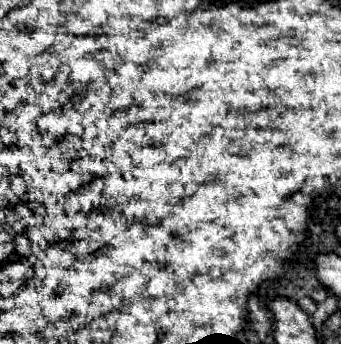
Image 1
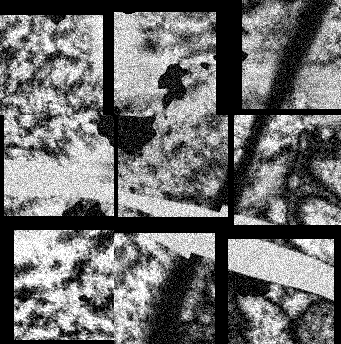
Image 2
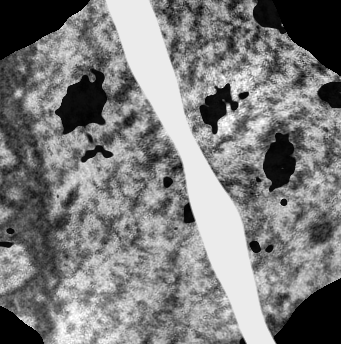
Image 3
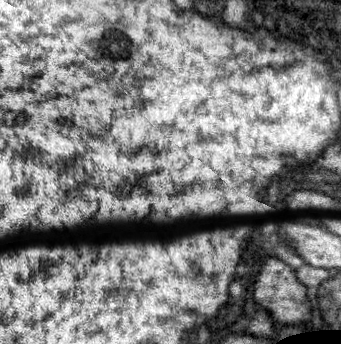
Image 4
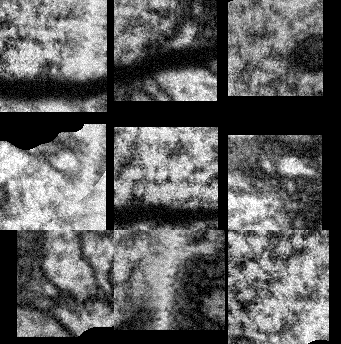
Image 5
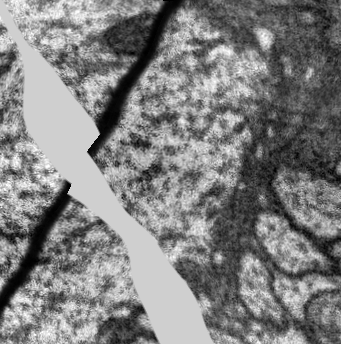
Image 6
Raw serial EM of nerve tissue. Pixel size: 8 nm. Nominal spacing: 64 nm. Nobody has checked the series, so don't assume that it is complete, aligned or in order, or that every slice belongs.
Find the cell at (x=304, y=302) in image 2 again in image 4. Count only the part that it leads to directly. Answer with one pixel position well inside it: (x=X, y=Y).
(x=312, y=277)

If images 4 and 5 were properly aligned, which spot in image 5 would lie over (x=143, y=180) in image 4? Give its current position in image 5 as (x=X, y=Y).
(x=22, y=44)

